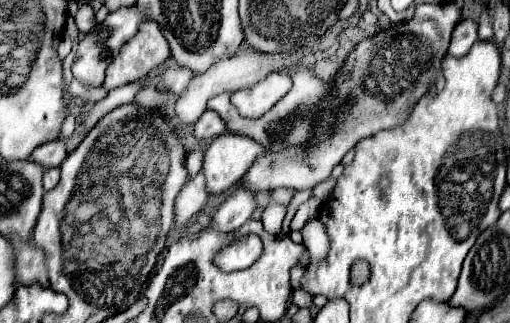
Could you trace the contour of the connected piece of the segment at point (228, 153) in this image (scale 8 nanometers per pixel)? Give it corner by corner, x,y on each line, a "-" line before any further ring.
223,133
217,137
203,157
203,173
207,191
217,195
235,187
249,167
263,155
263,147
243,135

